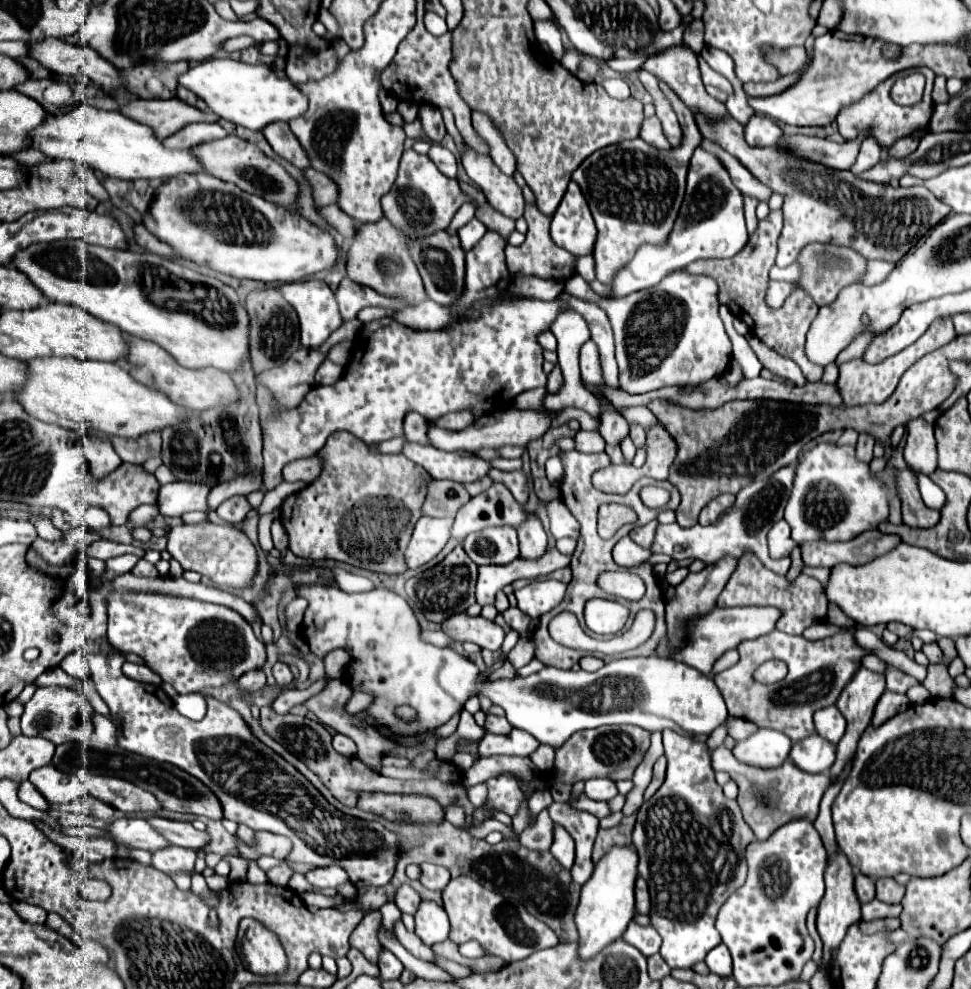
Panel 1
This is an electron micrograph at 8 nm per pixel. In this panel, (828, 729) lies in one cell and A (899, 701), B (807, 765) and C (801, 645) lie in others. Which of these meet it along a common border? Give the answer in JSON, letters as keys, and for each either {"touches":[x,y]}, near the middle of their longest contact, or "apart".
{"A":"apart","B":{"touches":[824,737]},"C":{"touches":[816,711]}}

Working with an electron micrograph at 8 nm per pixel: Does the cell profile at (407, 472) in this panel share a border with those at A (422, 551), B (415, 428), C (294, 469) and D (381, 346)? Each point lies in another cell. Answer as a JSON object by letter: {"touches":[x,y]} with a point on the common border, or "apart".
{"A":{"touches":[407,544]},"B":"apart","C":{"touches":[319,470]},"D":{"touches":[348,432]}}

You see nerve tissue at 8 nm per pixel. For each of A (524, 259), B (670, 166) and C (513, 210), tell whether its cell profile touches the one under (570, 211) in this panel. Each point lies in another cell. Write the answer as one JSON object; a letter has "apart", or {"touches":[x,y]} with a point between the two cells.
{"A":{"touches":[559,244]},"B":{"touches":[590,212]},"C":"apart"}

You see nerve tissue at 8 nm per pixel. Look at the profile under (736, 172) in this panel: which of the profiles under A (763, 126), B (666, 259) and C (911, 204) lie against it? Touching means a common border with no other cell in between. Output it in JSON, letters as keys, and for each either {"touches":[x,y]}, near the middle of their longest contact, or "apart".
{"A":"apart","B":{"touches":[725,167]},"C":{"touches":[740,162]}}

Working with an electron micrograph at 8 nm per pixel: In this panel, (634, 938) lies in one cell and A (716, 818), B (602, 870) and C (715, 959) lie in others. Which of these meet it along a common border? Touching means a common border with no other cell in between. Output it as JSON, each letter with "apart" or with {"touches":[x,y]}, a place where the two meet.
{"A":{"touches":[659,935]},"B":{"touches":[626,928]},"C":"apart"}

